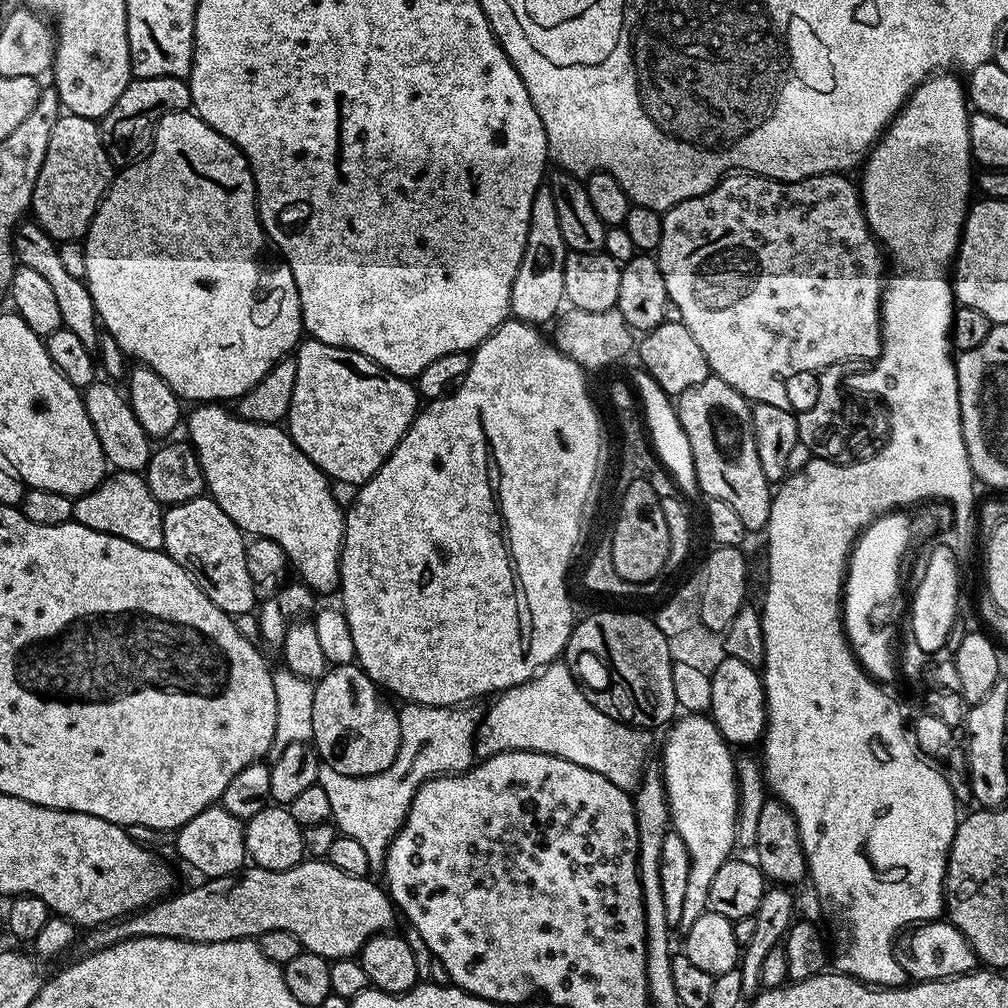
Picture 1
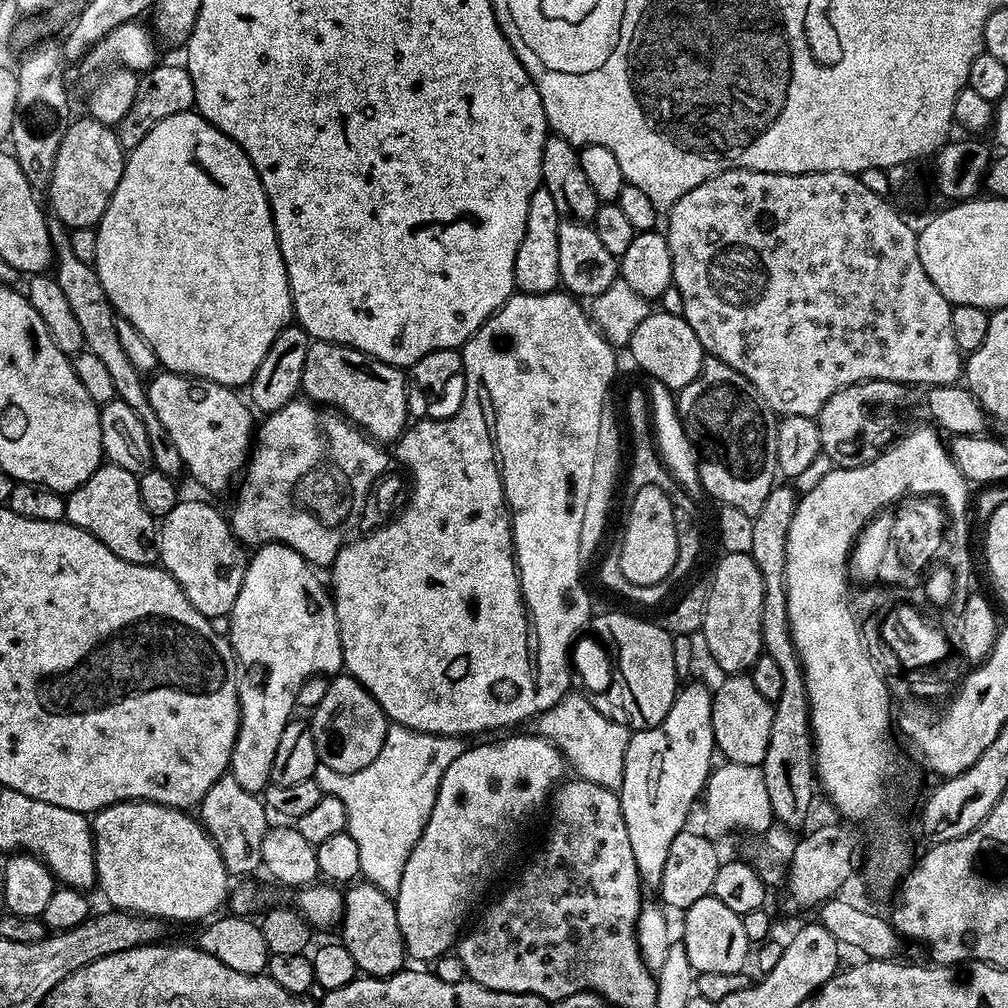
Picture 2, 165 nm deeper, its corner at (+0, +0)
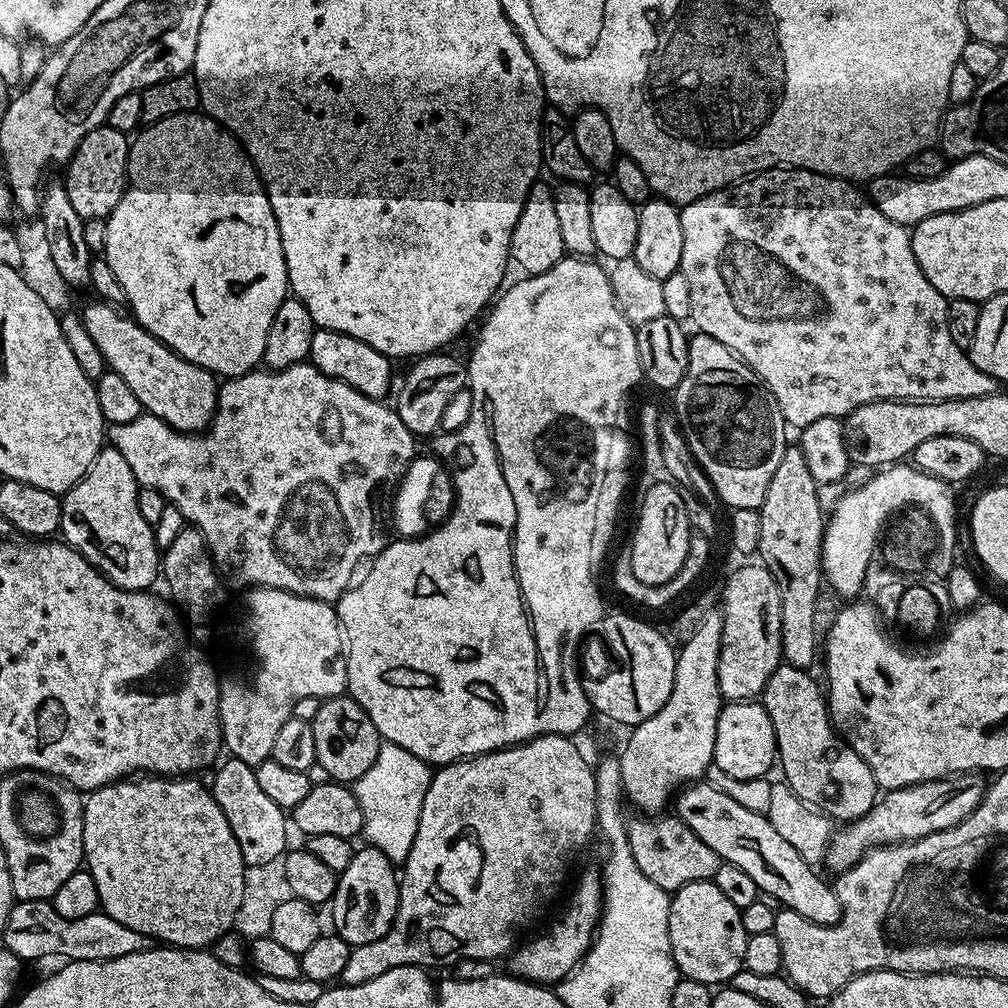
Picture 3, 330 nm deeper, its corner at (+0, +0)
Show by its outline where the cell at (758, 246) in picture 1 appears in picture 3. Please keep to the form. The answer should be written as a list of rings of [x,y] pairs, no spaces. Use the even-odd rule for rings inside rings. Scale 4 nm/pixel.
[[[781,166],[781,167],[779,167],[779,168],[770,168],[770,169],[767,169],[767,170],[765,170],[765,171],[762,171],[762,172],[758,172],[758,173],[755,173],[755,174],[753,174],[753,175],[751,175],[751,176],[749,176],[749,177],[747,177],[747,178],[745,178],[745,179],[743,179],[743,180],[741,180],[741,181],[739,181],[739,182],[737,182],[737,183],[735,183],[735,184],[733,184],[733,185],[731,185],[731,186],[729,186],[729,187],[727,187],[727,188],[718,188],[718,189],[716,189],[716,191],[715,191],[715,192],[711,192],[711,193],[710,193],[710,194],[706,194],[706,195],[705,195],[705,196],[703,196],[703,197],[702,197],[702,198],[698,198],[698,199],[697,199],[697,200],[695,200],[695,201],[694,201],[694,202],[690,202],[690,203],[689,203],[689,204],[685,204],[685,205],[683,205],[683,207],[681,207],[681,208],[680,208],[680,221],[681,221],[681,222],[682,222],[682,262],[681,262],[681,263],[680,263],[680,271],[679,271],[679,272],[681,272],[681,274],[683,274],[683,275],[684,275],[684,276],[685,276],[685,278],[686,278],[686,281],[687,281],[687,285],[689,285],[689,286],[690,286],[690,310],[691,310],[691,311],[692,311],[692,315],[691,315],[691,317],[690,317],[690,320],[691,320],[691,323],[693,323],[693,322],[694,322],[694,323],[696,323],[696,324],[697,324],[697,325],[696,325],[696,326],[695,326],[695,327],[696,327],[696,328],[697,328],[697,329],[699,329],[699,331],[701,331],[701,332],[704,332],[704,333],[706,333],[706,334],[707,334],[707,335],[708,335],[708,336],[709,336],[709,337],[710,337],[710,338],[718,338],[718,342],[722,342],[722,346],[726,346],[726,347],[727,347],[727,348],[728,348],[728,349],[729,349],[729,350],[731,350],[731,351],[732,351],[732,352],[733,352],[733,353],[734,353],[734,354],[735,354],[735,356],[738,356],[738,357],[740,357],[740,359],[741,359],[741,360],[743,360],[743,361],[744,361],[744,363],[745,363],[745,364],[748,364],[748,365],[749,365],[749,366],[750,366],[750,370],[754,370],[754,374],[758,374],[758,378],[759,378],[759,379],[760,379],[760,381],[762,381],[762,382],[763,382],[763,384],[765,384],[765,385],[766,385],[766,387],[767,387],[767,388],[768,388],[768,389],[769,389],[769,390],[770,390],[770,394],[771,394],[771,395],[772,395],[772,397],[773,397],[773,398],[774,398],[774,399],[776,399],[776,401],[777,401],[777,402],[778,402],[778,406],[779,406],[779,407],[780,407],[780,409],[781,409],[781,410],[782,410],[782,414],[783,414],[783,415],[784,415],[784,422],[785,422],[785,425],[788,425],[788,426],[791,426],[791,427],[792,427],[792,424],[793,424],[793,426],[794,426],[794,428],[793,428],[793,429],[796,429],[796,430],[799,430],[799,429],[802,429],[802,428],[805,428],[805,427],[806,427],[806,426],[810,426],[810,422],[818,422],[818,418],[834,418],[834,417],[835,417],[835,416],[838,416],[838,417],[841,417],[841,418],[848,418],[848,417],[851,417],[851,415],[852,415],[852,412],[853,412],[853,411],[854,411],[854,410],[858,410],[858,409],[859,409],[859,408],[861,408],[861,407],[862,407],[862,406],[866,406],[866,405],[867,405],[867,404],[873,404],[873,403],[874,403],[874,402],[878,402],[878,401],[879,401],[879,400],[907,400],[907,401],[909,401],[909,402],[915,402],[915,401],[917,401],[917,400],[961,400],[961,399],[962,399],[962,398],[974,398],[974,397],[975,397],[975,396],[990,396],[990,395],[993,395],[993,393],[995,393],[995,392],[996,392],[996,391],[997,391],[997,388],[998,388],[998,382],[997,382],[997,380],[995,380],[995,379],[994,379],[994,377],[992,377],[992,376],[991,376],[991,375],[990,375],[990,374],[986,374],[986,373],[985,373],[985,372],[983,372],[983,371],[982,371],[982,370],[978,370],[978,369],[977,369],[977,368],[976,368],[976,367],[975,367],[975,366],[974,366],[974,362],[973,362],[973,361],[972,361],[972,360],[971,360],[971,358],[969,358],[969,357],[968,357],[968,353],[967,353],[967,351],[965,351],[965,349],[963,349],[963,348],[959,348],[959,347],[958,347],[958,346],[957,346],[957,344],[955,344],[955,343],[954,343],[954,341],[953,341],[953,340],[952,340],[952,339],[950,339],[950,326],[946,326],[946,314],[947,314],[947,313],[948,313],[948,301],[949,301],[949,299],[948,299],[948,297],[947,297],[947,296],[944,296],[944,295],[943,295],[943,294],[941,294],[941,293],[940,293],[940,292],[939,292],[939,290],[938,290],[938,289],[937,289],[937,288],[935,288],[935,287],[934,287],[934,286],[930,286],[930,282],[929,282],[929,281],[928,281],[928,279],[927,279],[927,278],[926,278],[926,274],[922,274],[922,266],[918,266],[918,258],[914,258],[914,250],[913,250],[913,249],[912,249],[912,234],[911,234],[911,231],[909,231],[909,229],[907,229],[907,228],[903,228],[903,227],[902,227],[902,226],[901,226],[901,224],[899,224],[899,223],[898,223],[898,222],[890,222],[890,218],[886,218],[886,214],[882,214],[882,210],[878,210],[878,206],[874,206],[874,205],[873,205],[873,204],[872,204],[872,201],[871,201],[871,200],[869,200],[869,199],[868,199],[868,197],[867,197],[867,195],[865,195],[865,193],[864,193],[864,192],[863,192],[863,191],[861,191],[861,189],[860,189],[860,192],[859,192],[859,190],[858,190],[858,189],[856,189],[856,188],[859,188],[859,187],[857,187],[857,185],[856,185],[856,184],[855,184],[855,183],[852,183],[852,182],[849,182],[849,181],[847,181],[847,180],[845,180],[845,179],[843,179],[843,178],[841,178],[841,177],[838,177],[838,176],[823,176],[823,175],[822,175],[822,173],[820,173],[820,172],[811,172],[811,171],[810,171],[810,170],[806,170],[806,169],[805,169],[805,168],[789,168],[789,167],[787,167],[787,166]]]

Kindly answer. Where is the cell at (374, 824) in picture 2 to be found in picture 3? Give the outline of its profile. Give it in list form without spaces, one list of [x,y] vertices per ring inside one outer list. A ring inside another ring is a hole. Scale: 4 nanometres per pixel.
[[[387,742],[381,743],[378,758],[374,758],[374,766],[362,774],[362,778],[354,781],[354,791],[362,806],[364,815],[363,839],[371,847],[382,850],[386,858],[390,858],[393,866],[403,865],[404,859],[410,854],[410,846],[414,846],[414,834],[418,834],[418,818],[422,814],[422,802],[426,798],[426,790],[432,781],[433,769],[422,758],[414,758],[410,750],[402,750],[402,746],[394,746]]]

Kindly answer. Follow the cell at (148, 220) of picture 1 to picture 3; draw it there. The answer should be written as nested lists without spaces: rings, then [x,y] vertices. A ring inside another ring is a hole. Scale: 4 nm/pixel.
[[[207,115],[171,116],[157,124],[147,125],[135,139],[131,141],[128,150],[128,183],[118,206],[114,206],[114,210],[104,222],[106,242],[102,259],[110,262],[110,270],[114,270],[118,282],[122,282],[122,290],[126,290],[127,307],[131,315],[146,331],[154,334],[154,338],[158,338],[170,350],[174,350],[191,364],[202,366],[217,377],[245,376],[263,361],[266,334],[270,334],[270,322],[274,322],[278,306],[282,306],[282,302],[290,296],[288,271],[282,254],[282,238],[278,234],[274,210],[270,210],[270,202],[264,192],[264,183],[256,173],[256,167],[252,165],[247,152],[241,148],[239,140]]]

